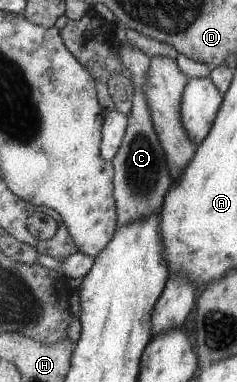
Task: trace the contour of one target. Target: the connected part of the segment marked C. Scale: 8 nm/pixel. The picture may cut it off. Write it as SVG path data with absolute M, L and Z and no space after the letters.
M125 42L119 43L118 58L133 77L134 93L130 113L126 116L126 129L119 148L112 158L114 176L114 209L116 226L120 227L131 221L144 219L155 213L162 205L162 198L171 185L170 174L167 170L161 145L154 131L146 100L142 91L149 57L137 48Z

